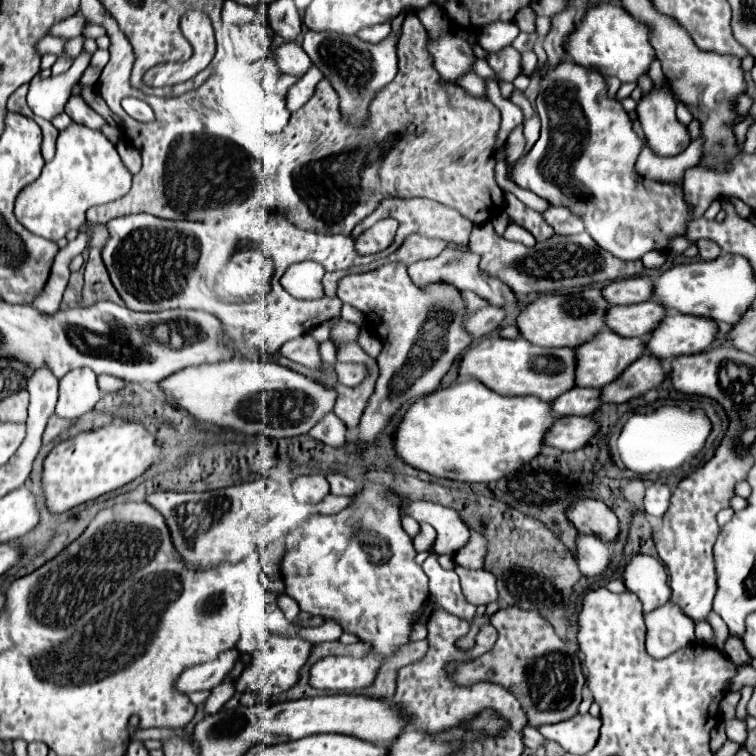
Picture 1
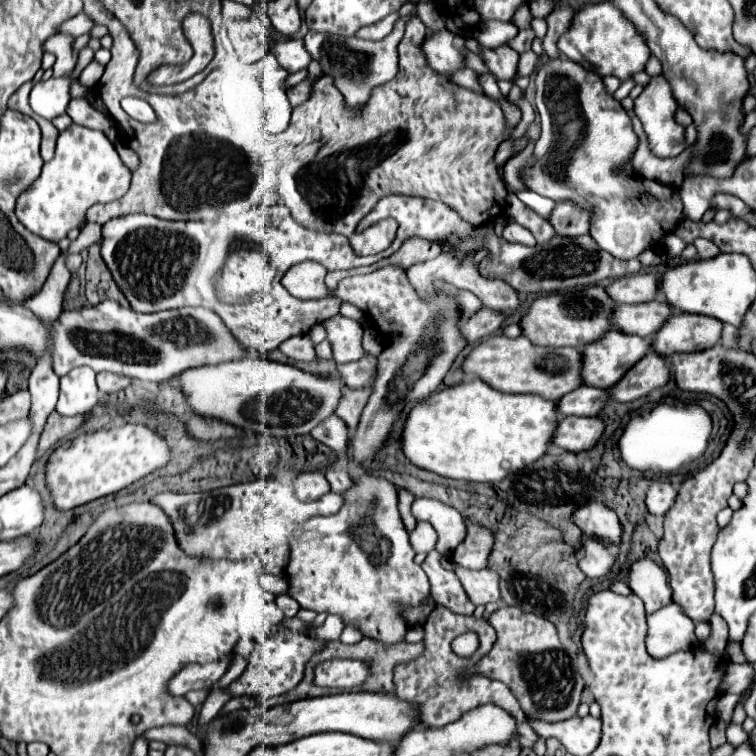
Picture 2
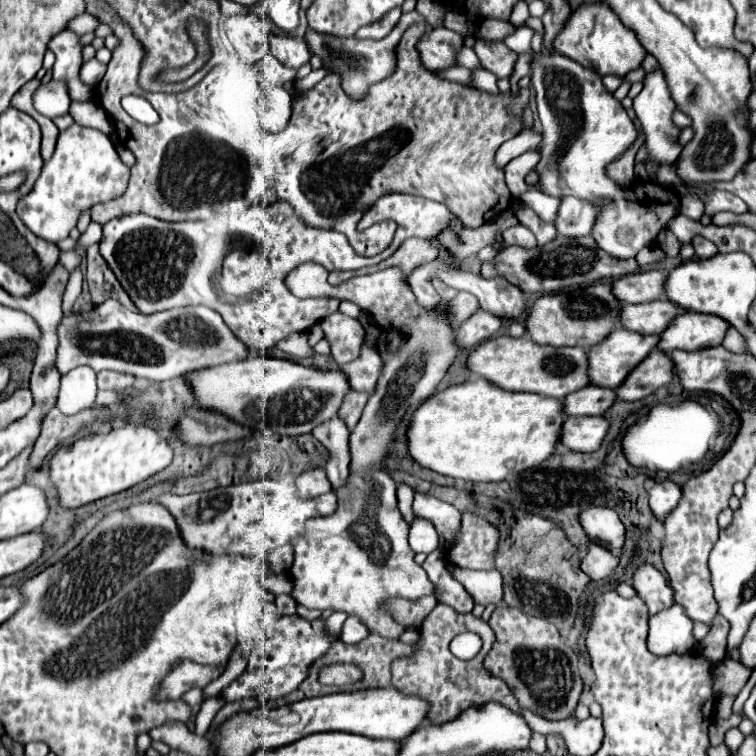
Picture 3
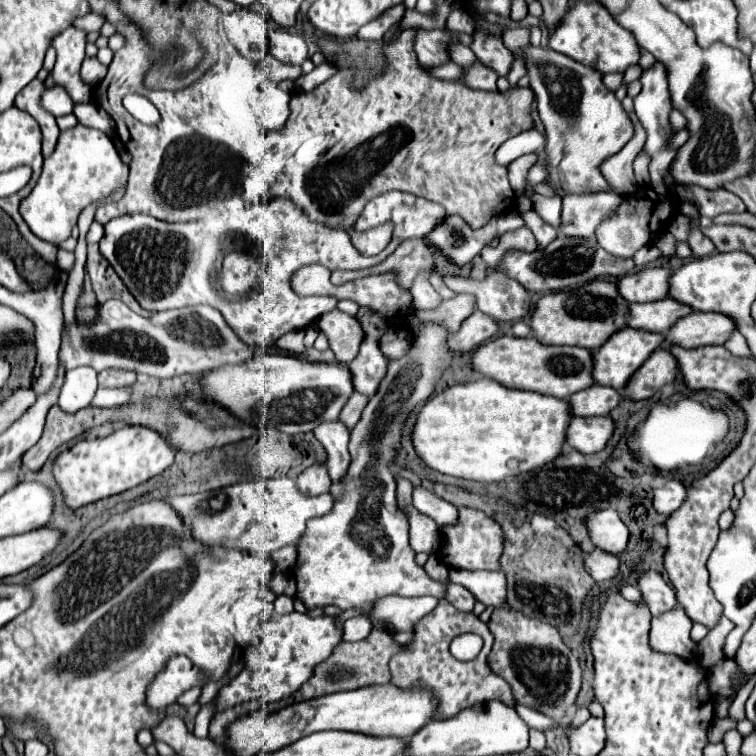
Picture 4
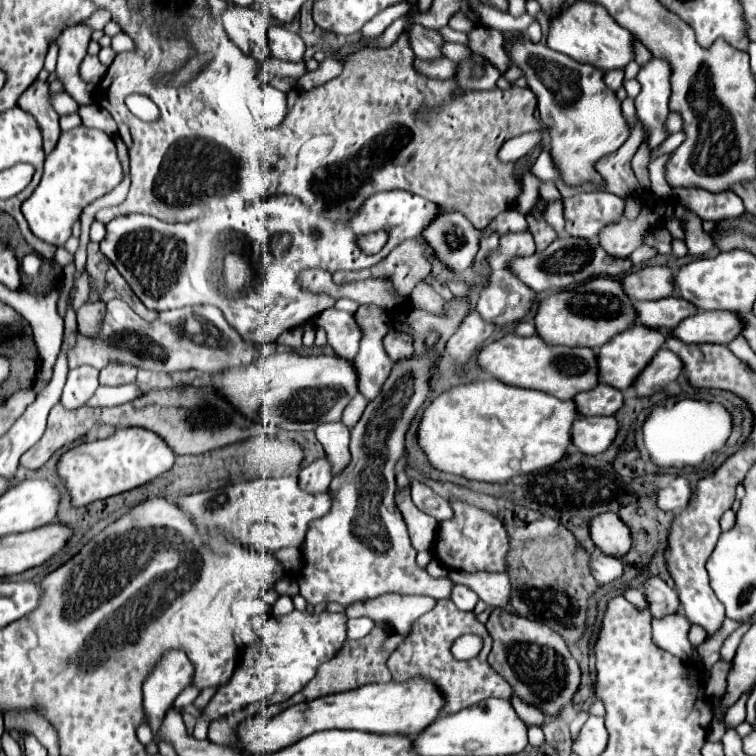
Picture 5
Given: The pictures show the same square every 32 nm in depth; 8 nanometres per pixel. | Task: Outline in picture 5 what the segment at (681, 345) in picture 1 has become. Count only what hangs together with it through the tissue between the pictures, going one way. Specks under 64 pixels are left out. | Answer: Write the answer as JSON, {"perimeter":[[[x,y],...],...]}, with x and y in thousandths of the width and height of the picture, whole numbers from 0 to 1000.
{"perimeter":[[[926,410],[921,418],[913,418],[910,423],[902,423],[889,442],[907,455],[929,455],[929,452],[944,452],[944,455],[963,455],[968,452],[984,434],[984,423],[974,413],[960,410]]]}

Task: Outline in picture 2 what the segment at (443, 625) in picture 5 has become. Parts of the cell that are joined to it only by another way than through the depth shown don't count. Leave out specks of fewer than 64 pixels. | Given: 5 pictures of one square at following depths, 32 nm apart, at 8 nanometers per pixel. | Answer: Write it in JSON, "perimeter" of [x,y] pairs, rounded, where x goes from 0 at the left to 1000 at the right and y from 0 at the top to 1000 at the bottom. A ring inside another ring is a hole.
{"perimeter":[[[577,802],[561,823],[561,862],[550,873],[526,878],[521,884],[524,918],[534,926],[553,929],[556,942],[558,942],[558,947],[556,947],[558,958],[571,960],[571,963],[595,958],[598,952],[606,952],[614,942],[619,942],[619,937],[630,937],[630,934],[646,931],[646,929],[661,931],[667,939],[677,942],[677,947],[683,947],[683,952],[693,952],[693,939],[688,937],[680,918],[669,910],[669,905],[664,905],[661,899],[632,894],[632,892],[622,894],[616,902],[608,892],[608,889],[614,889],[614,884],[630,881],[638,873],[638,868],[648,862],[653,849],[656,849],[656,836],[643,820],[632,820],[627,815],[608,815],[608,812],[601,812],[595,804]],[[619,833],[627,833],[635,841],[635,857],[624,870],[608,870],[598,862],[595,849],[598,849],[598,844],[603,844],[606,839],[614,839]]]}

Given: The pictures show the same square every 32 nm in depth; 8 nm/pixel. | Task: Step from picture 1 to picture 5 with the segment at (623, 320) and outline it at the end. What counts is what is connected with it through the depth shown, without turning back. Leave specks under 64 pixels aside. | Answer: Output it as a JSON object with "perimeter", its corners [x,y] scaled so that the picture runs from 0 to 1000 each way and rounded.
{"perimeter":[[[884,392],[873,397],[841,399],[841,413],[844,413],[841,426],[884,439],[894,434],[894,429],[899,429],[905,421],[918,418],[923,407],[918,407],[918,402],[910,402],[910,397],[899,392]]]}

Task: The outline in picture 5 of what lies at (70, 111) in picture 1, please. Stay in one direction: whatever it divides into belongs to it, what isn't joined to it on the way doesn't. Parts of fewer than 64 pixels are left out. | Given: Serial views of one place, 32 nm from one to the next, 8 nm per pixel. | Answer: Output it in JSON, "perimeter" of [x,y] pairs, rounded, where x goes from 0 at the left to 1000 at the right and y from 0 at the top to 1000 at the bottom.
{"perimeter":[[[130,138],[106,140],[103,151],[106,151],[106,156],[111,159],[111,167],[135,172],[135,175],[140,175],[143,180],[153,180],[153,177],[156,177],[156,167],[153,167],[151,156],[148,156],[146,148],[138,146],[135,140],[130,140]]]}

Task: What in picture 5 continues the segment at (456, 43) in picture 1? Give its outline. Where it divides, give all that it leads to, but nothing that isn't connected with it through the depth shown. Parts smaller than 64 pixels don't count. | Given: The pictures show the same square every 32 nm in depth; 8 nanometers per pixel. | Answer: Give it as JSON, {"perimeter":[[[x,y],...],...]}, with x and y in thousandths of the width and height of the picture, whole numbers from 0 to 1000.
{"perimeter":[[[542,32],[537,37],[540,42],[540,56],[545,69],[558,77],[558,79],[571,79],[582,74],[582,61],[585,61],[585,50],[577,40],[566,40],[558,32]]]}

